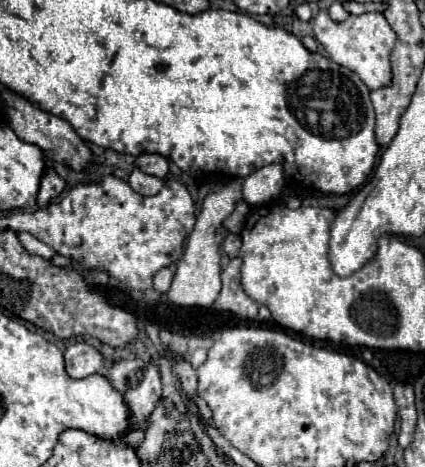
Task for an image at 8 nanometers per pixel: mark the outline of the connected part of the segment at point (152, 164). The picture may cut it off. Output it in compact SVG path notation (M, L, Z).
M141 154L141 156L137 156L135 166L141 172L151 174L151 176L157 176L157 178L165 178L167 168L169 168L167 160L163 156L159 156L159 154Z

